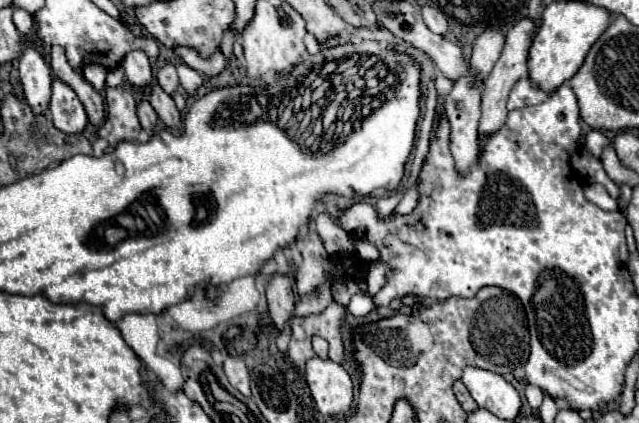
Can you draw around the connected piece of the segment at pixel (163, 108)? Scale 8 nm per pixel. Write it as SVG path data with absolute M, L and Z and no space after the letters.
M151 81L151 97L149 97L149 103L153 105L153 109L157 111L157 115L161 117L161 121L171 127L171 129L177 129L181 125L181 115L175 107L175 101L169 93L165 93L157 81Z

